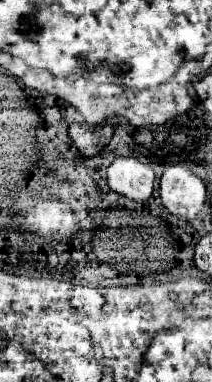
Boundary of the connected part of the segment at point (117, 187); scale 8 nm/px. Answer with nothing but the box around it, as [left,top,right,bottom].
[107,156,153,200]

